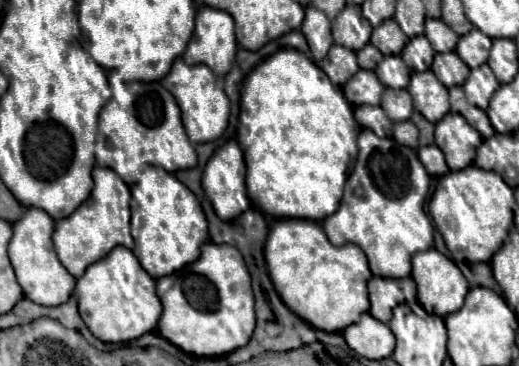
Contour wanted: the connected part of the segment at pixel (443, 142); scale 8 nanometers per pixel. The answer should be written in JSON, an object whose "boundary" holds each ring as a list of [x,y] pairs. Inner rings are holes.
{"boundary":[[[450,112],[436,124],[436,146],[444,152],[450,170],[470,166],[480,142],[482,136],[460,114]]]}

